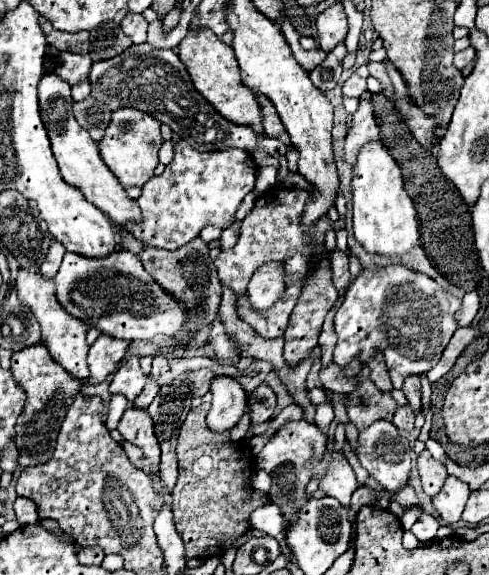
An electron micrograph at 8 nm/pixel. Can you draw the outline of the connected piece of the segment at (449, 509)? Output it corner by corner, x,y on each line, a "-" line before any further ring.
449,477
445,481
443,489
433,497
433,505
439,511
443,521
457,523
461,519
461,513
465,509
469,495
471,495
471,491
469,491
467,483
459,481
457,477

